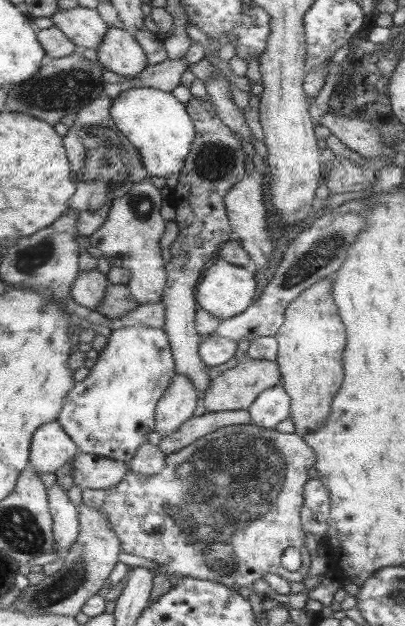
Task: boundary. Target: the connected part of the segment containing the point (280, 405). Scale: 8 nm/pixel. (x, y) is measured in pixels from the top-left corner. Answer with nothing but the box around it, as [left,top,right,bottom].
[249,383,291,429]

